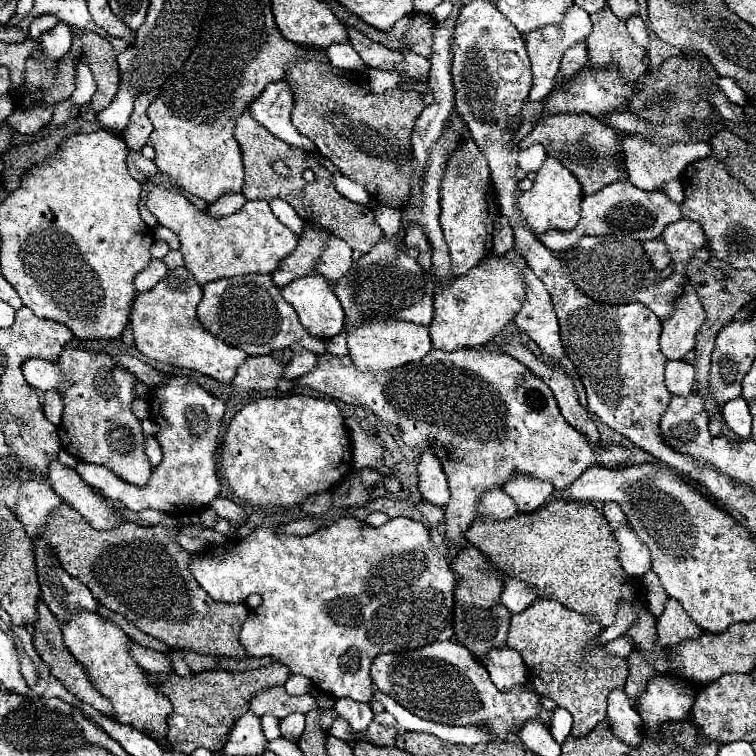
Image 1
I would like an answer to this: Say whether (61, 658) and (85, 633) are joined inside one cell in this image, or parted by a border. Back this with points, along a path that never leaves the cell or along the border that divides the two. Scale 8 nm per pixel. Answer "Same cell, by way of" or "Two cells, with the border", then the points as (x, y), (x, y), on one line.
Two cells, with the border (65, 645), (77, 658), (77, 661), (85, 666), (95, 689), (98, 689), (105, 697), (108, 697), (108, 700), (111, 700), (116, 711), (116, 717)

